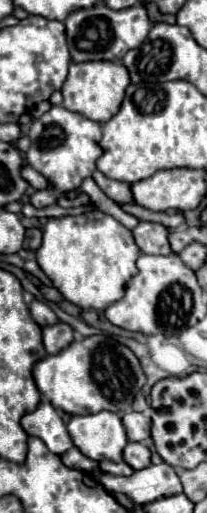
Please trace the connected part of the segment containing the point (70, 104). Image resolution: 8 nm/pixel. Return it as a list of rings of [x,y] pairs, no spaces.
[[[70,61],[70,73],[60,89],[62,97],[64,97],[62,105],[68,111],[76,111],[92,121],[106,123],[120,109],[120,103],[124,99],[124,91],[128,85],[130,85],[130,75],[122,63],[114,63],[114,61],[74,63],[74,61]]]

